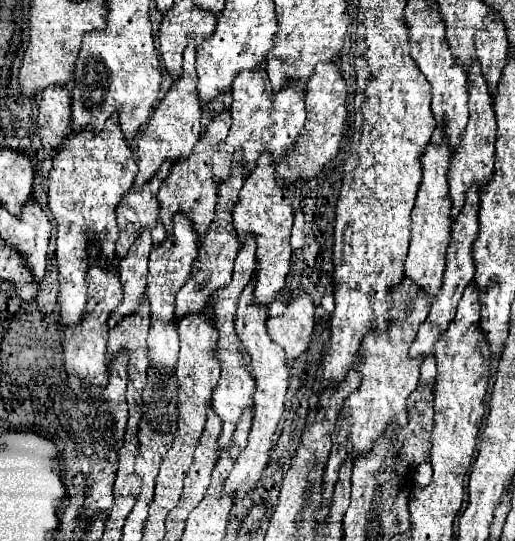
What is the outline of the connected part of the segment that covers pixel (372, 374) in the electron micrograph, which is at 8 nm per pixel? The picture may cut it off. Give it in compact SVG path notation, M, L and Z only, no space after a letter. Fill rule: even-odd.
M403 279L401 285L393 291L393 309L391 309L391 321L389 331L381 335L365 335L365 341L361 343L357 373L361 375L361 385L357 391L353 391L339 413L339 421L333 431L333 449L325 467L323 475L323 503L315 511L315 521L325 521L331 507L333 487L339 481L339 465L347 457L353 461L359 459L359 455L367 455L373 449L373 443L385 433L389 427L405 427L407 423L407 399L419 385L419 359L409 359L407 351L413 343L419 325L427 319L429 313L429 299L423 291L419 291L409 279ZM347 443L351 443L351 451L347 451Z

